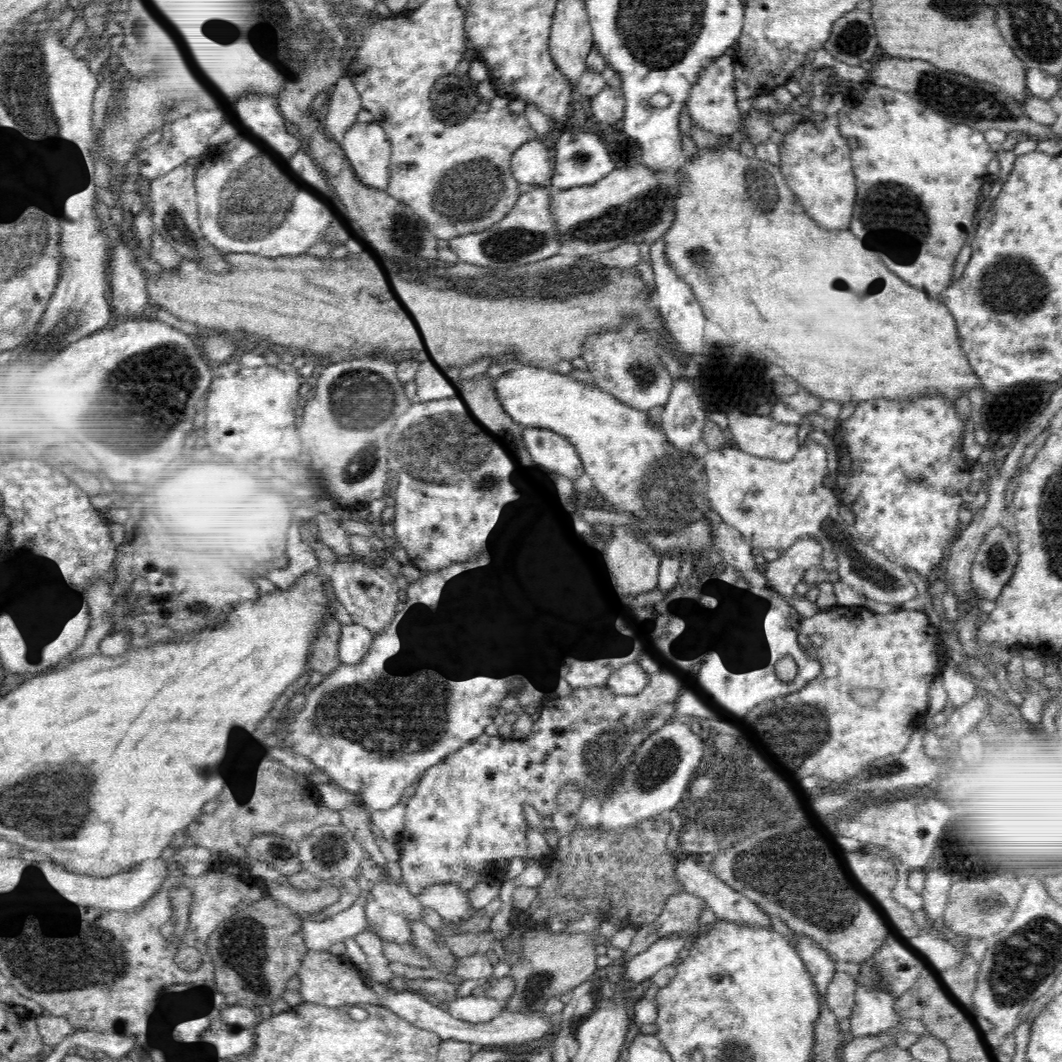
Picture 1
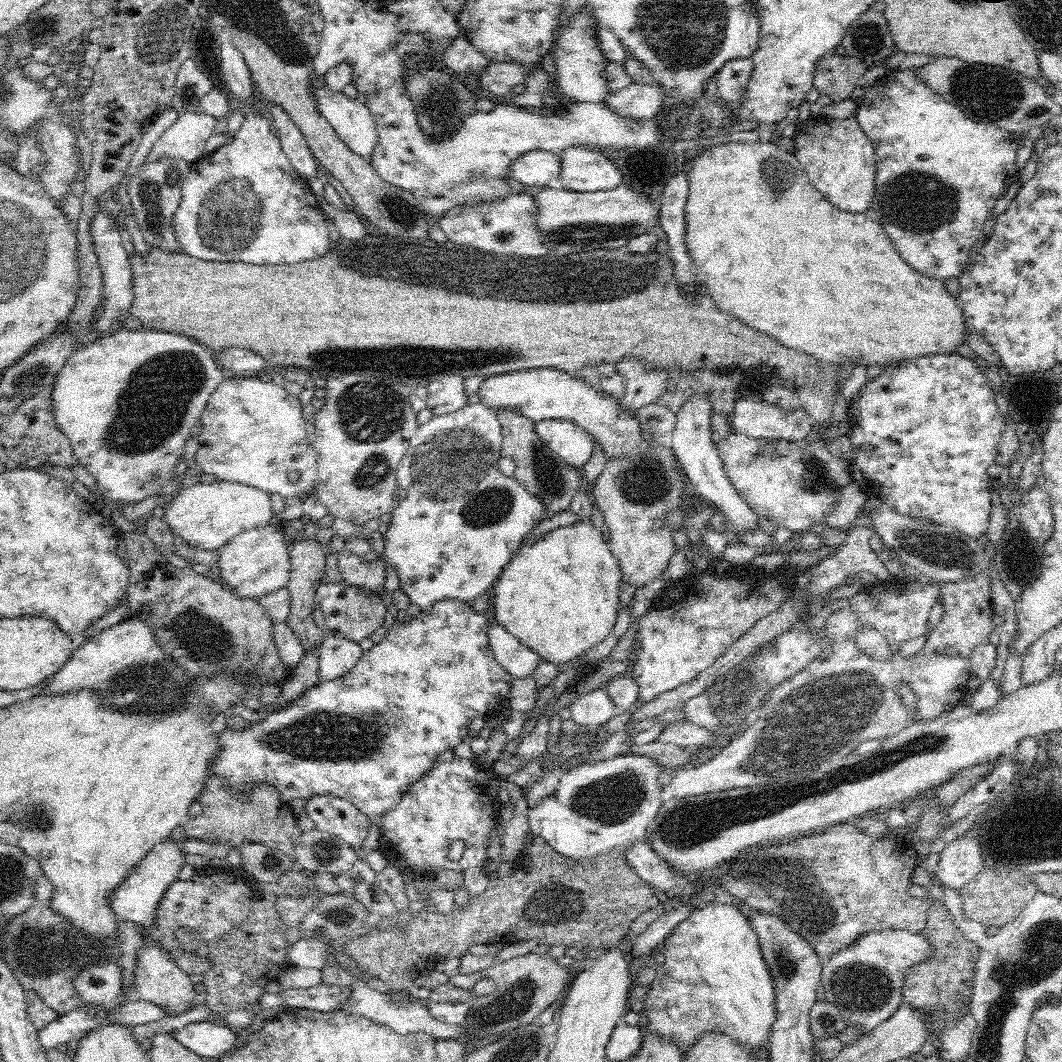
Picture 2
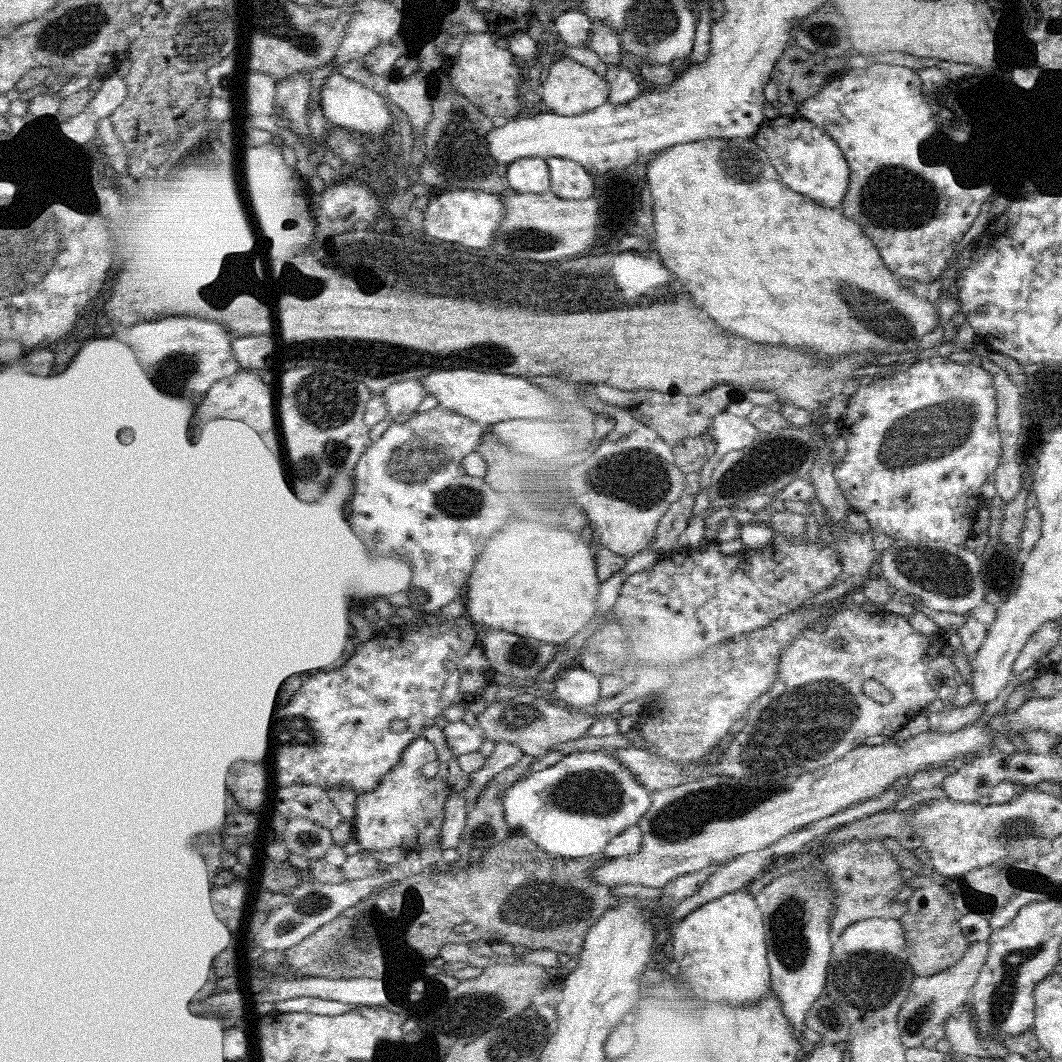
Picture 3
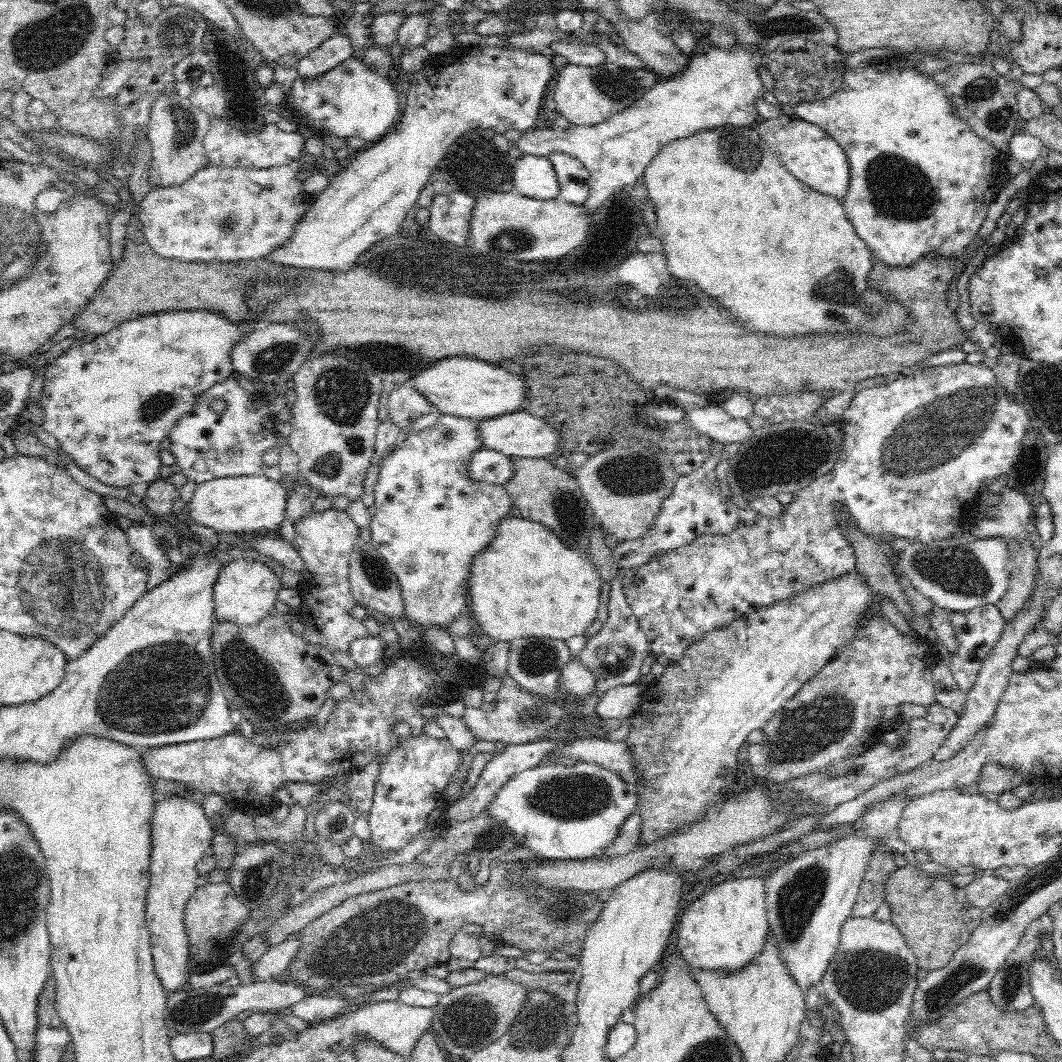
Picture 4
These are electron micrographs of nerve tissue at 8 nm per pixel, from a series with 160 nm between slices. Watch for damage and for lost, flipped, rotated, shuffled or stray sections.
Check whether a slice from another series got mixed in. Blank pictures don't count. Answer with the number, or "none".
none

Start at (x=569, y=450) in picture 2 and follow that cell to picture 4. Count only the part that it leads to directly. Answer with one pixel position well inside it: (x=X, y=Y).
(x=518, y=435)

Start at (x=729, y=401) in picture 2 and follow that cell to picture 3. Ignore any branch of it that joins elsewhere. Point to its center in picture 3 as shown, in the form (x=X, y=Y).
(x=675, y=417)

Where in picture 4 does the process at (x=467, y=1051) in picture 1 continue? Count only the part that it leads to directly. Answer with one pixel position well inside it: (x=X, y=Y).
(x=427, y=1058)

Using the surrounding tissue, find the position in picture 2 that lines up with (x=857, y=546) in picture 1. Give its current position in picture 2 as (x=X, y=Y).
(x=890, y=515)

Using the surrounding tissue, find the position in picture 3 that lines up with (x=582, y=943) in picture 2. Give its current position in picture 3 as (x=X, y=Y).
(x=579, y=942)

